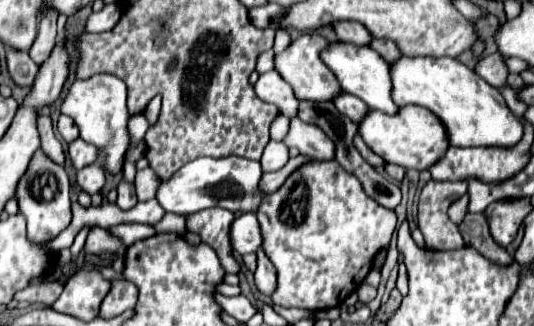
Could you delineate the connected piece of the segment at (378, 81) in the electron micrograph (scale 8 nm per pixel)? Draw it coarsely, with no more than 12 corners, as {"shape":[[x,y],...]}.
{"shape":[[332,43],[322,59],[346,93],[396,115],[390,65],[374,49]]}

